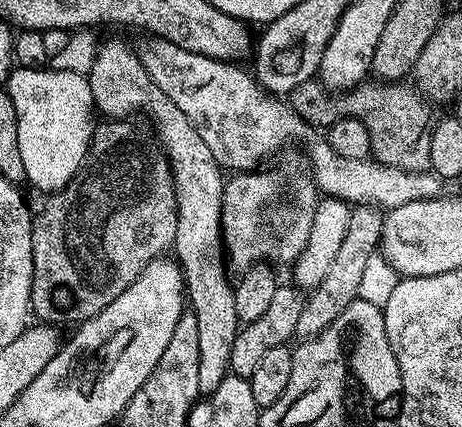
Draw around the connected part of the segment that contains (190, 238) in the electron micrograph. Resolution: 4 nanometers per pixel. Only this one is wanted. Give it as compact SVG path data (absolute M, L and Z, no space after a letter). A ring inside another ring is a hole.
M117 37L111 38L110 41L102 40L98 44L97 54L91 63L87 76L91 83L91 95L96 112L105 119L133 119L136 118L136 113L146 113L150 121L148 124L151 126L156 140L165 150L165 156L169 158L169 168L173 170L173 186L177 200L177 234L173 240L172 252L180 264L185 279L187 301L197 320L199 387L202 394L211 394L219 387L222 379L230 374L231 347L235 343L239 328L239 322L235 315L233 285L231 280L229 281L228 275L225 274L226 266L223 261L223 266L221 266L221 261L217 258L217 249L219 253L219 242L222 240L221 199L225 189L223 170L211 155L207 143L203 143L199 131L195 131L191 119L187 119L187 115L183 115L183 111L179 111L179 107L175 107L175 103L171 103L171 99L167 99L167 95L163 95L163 91L159 91L155 79L151 79L151 75L147 75L147 67L143 67L140 56L134 51L134 48L132 51L125 42L120 41Z

